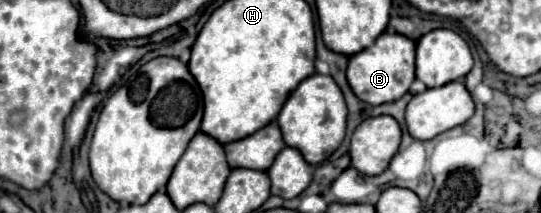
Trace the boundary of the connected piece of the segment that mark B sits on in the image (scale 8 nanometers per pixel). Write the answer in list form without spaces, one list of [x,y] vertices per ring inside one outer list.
[[[385,30],[367,50],[349,58],[347,80],[355,96],[373,106],[399,100],[415,80],[415,42],[403,34]]]

